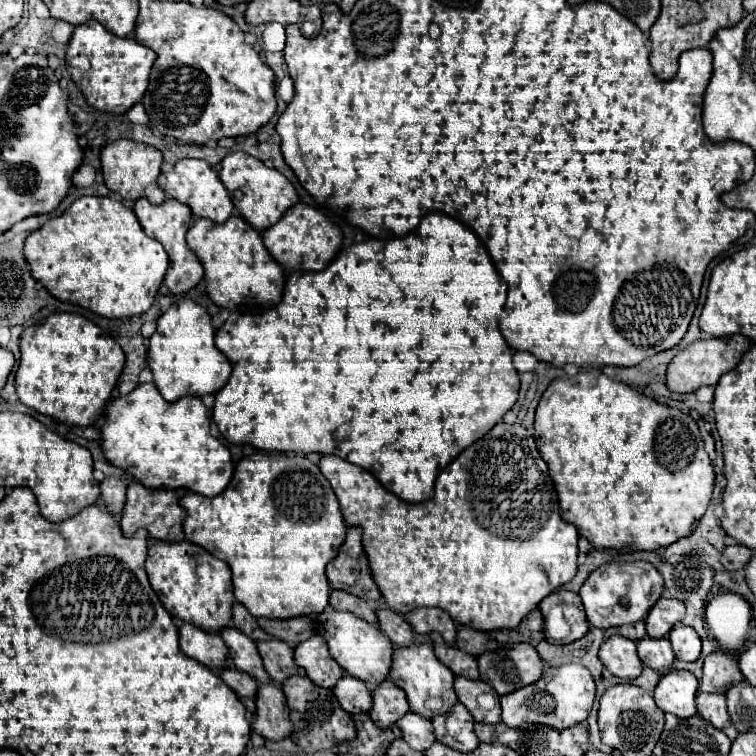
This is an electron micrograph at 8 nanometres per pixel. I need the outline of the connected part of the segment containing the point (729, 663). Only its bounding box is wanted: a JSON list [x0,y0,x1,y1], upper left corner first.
[701,651,743,693]

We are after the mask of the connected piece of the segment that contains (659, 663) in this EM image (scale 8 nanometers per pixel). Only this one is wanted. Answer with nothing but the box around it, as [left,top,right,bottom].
[637,637,675,675]

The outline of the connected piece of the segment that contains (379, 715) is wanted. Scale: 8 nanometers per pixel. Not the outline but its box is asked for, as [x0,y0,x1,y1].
[369,679,409,729]

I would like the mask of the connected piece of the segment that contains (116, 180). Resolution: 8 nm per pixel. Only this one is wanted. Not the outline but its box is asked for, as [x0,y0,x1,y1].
[101,141,165,205]

